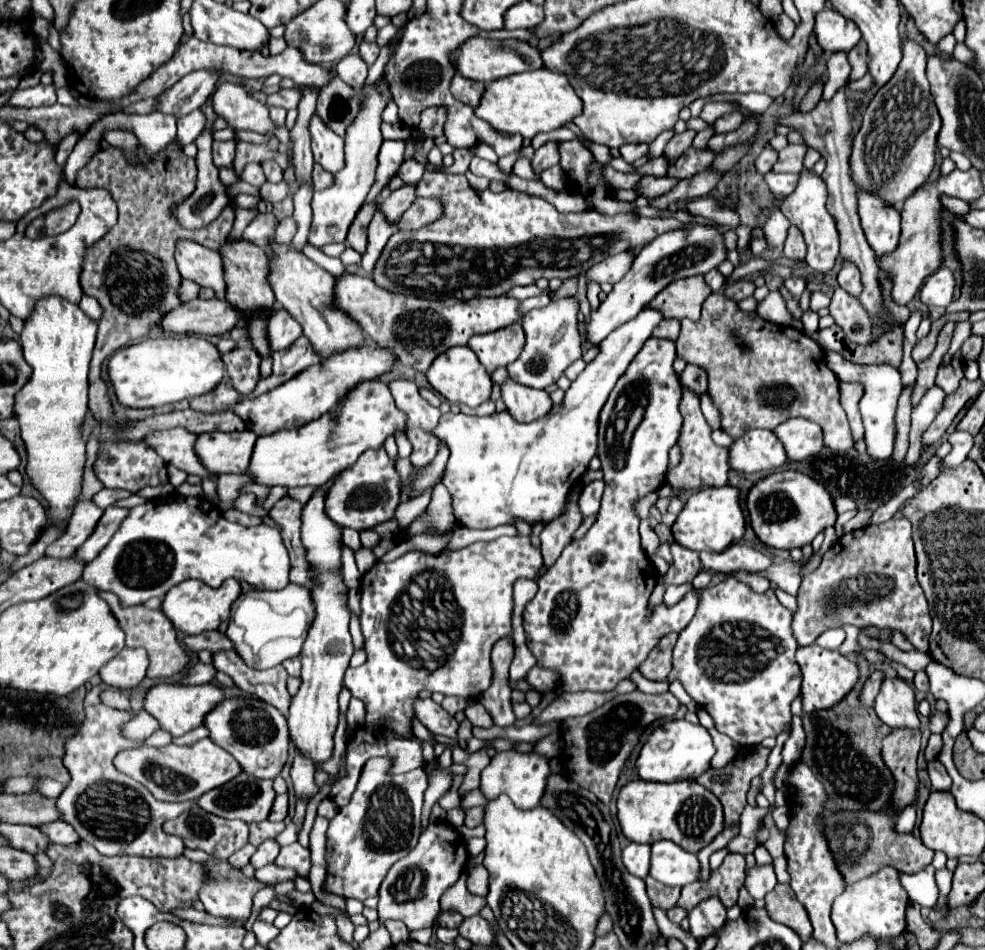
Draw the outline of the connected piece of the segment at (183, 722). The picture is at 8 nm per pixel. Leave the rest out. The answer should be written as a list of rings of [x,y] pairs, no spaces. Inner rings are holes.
[[[214,681],[204,683],[204,685],[170,685],[170,683],[162,683],[162,685],[154,685],[148,691],[148,695],[144,699],[144,709],[160,721],[162,729],[166,729],[174,737],[178,737],[178,735],[184,735],[184,733],[200,727],[204,723],[204,717],[216,705],[220,705],[220,701],[224,701],[224,699],[226,699],[226,695],[224,695],[222,687]]]

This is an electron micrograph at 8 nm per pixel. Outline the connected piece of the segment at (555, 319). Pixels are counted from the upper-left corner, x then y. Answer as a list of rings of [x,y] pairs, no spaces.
[[[574,297],[552,301],[548,307],[532,309],[524,315],[522,327],[526,331],[526,347],[522,355],[508,365],[508,375],[512,381],[532,387],[546,389],[556,383],[568,365],[582,357],[582,337],[578,333],[578,301]]]

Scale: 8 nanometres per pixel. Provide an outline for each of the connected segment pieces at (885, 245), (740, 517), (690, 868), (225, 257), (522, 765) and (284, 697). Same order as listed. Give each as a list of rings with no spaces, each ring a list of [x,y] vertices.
[[[866,189],[856,191],[858,195],[858,215],[862,229],[866,233],[868,245],[874,249],[876,257],[884,257],[896,249],[900,239],[900,213],[892,205],[884,205],[880,197],[868,193]]]
[[[732,485],[704,487],[688,497],[682,513],[678,515],[672,533],[676,543],[694,551],[724,551],[744,537],[746,521],[740,507],[740,489]]]
[[[656,841],[652,843],[650,875],[664,885],[684,887],[700,879],[700,861],[672,841]]]
[[[226,239],[220,247],[220,257],[224,261],[224,281],[226,281],[226,297],[232,305],[236,305],[242,313],[250,315],[262,307],[274,305],[274,293],[268,283],[268,259],[262,247],[254,245],[252,241],[240,239]]]
[[[504,751],[504,753],[496,753],[496,757],[492,757],[490,765],[482,771],[482,781],[480,781],[480,789],[486,795],[486,799],[496,799],[498,795],[508,795],[512,799],[512,803],[520,809],[534,809],[546,789],[546,781],[550,777],[550,759],[540,755],[540,753],[520,753],[520,751]]]
[[[220,651],[214,655],[214,667],[224,671],[236,687],[240,687],[248,695],[256,695],[258,699],[266,701],[268,705],[276,707],[282,715],[288,713],[290,695],[286,691],[286,669],[282,665],[254,671],[250,669],[236,651]]]

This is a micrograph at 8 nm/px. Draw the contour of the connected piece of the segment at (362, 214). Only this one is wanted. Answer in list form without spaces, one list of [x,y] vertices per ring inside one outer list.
[[[364,205],[358,211],[358,215],[348,231],[348,245],[352,249],[356,249],[360,255],[364,255],[364,249],[368,245],[368,221],[372,219],[374,209],[376,209],[376,205]]]

